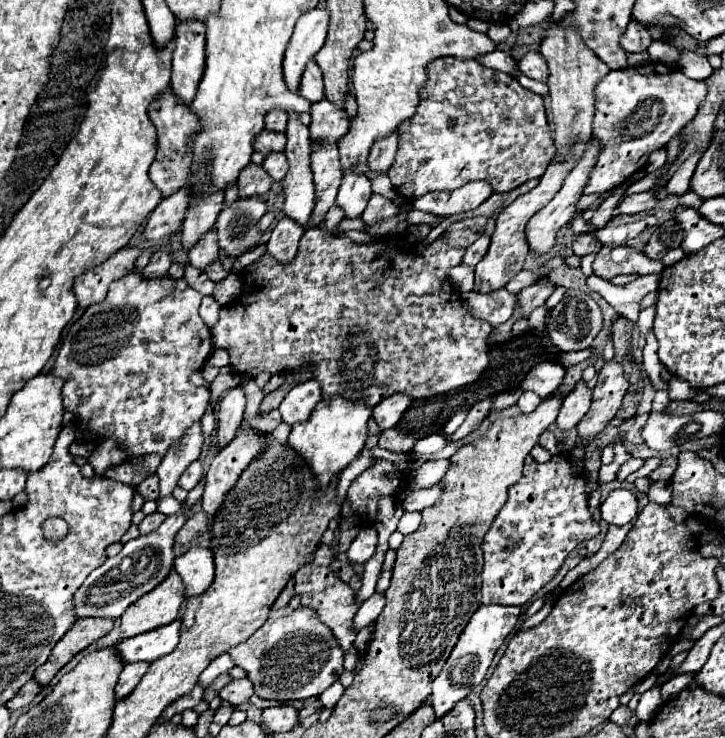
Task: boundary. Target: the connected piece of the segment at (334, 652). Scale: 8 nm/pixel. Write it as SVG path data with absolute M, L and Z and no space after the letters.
M284 607L272 611L266 623L256 629L252 637L232 647L228 653L238 667L246 669L256 695L262 699L296 701L318 697L344 671L344 651L338 647L332 631L318 621L310 607Z

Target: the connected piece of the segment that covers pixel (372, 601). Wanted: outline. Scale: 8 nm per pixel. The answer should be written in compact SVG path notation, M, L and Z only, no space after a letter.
M374 593L374 595L364 601L353 620L355 629L359 631L374 622L382 612L384 605L385 597L383 593Z

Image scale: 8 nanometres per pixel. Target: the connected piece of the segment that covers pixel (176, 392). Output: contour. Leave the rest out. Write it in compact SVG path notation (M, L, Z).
M132 271L128 277L124 277L122 281L118 283L112 283L110 285L110 291L106 295L106 299L102 303L96 303L96 305L90 305L82 317L72 323L72 327L68 329L62 345L60 345L60 351L58 351L58 357L54 361L54 367L50 369L50 375L54 377L62 377L64 379L64 387L62 387L62 399L64 399L64 409L74 413L76 415L76 429L82 431L82 433L92 433L96 435L94 441L106 441L106 439L114 439L116 445L128 455L128 457L140 457L140 455L150 455L150 453L156 453L160 457L164 457L168 453L168 449L178 443L182 439L182 435L186 433L186 429L194 423L194 421L200 421L206 407L208 407L208 399L210 399L210 391L206 387L196 387L190 377L196 375L196 373L202 373L202 367L204 363L208 361L214 345L212 345L212 337L210 337L210 327L200 319L198 315L198 307L200 307L200 301L202 301L202 295L194 289L190 289L186 285L184 279L170 279L170 277L160 277L160 279L144 279L140 273Z

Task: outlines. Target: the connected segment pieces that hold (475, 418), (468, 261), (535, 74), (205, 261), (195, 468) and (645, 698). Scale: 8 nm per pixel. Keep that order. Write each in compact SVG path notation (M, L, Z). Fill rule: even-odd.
M492 397L482 399L482 401L478 401L476 405L472 405L472 409L470 409L466 421L464 421L464 423L462 423L447 440L458 441L466 437L470 431L474 431L474 429L480 425L480 421L490 413L490 409L492 409Z
M482 235L478 241L474 241L470 247L466 247L466 253L464 253L464 257L462 257L462 265L466 265L466 267L476 267L476 263L486 255L488 243L490 243L490 237Z
M530 51L526 53L520 63L518 63L518 69L530 77L530 79L536 79L536 81L546 81L548 79L548 65L544 61L544 57L536 51Z
M212 229L210 233L206 233L206 237L202 237L202 241L198 241L198 245L194 245L194 249L188 253L190 265L204 271L208 265L212 265L218 259L218 241L216 241L216 231Z
M194 461L194 463L190 463L190 465L186 467L186 473L182 473L178 485L180 485L182 489L190 491L190 489L194 489L194 487L202 481L202 475L204 475L202 463L200 463L200 461Z
M656 683L646 693L642 693L642 697L638 701L638 707L636 707L636 717L640 721L650 721L658 713L658 709L662 707L664 701L662 701L662 693L660 691L662 691L662 685Z

